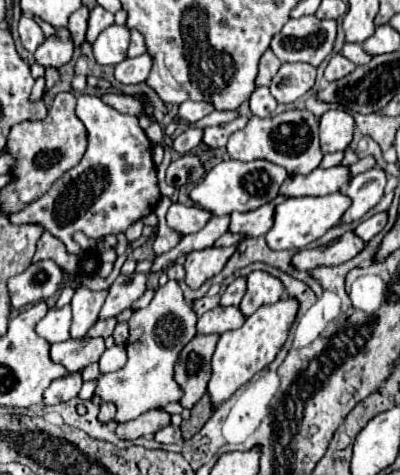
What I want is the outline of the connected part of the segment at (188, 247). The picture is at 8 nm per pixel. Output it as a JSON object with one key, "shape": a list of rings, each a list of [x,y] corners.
{"shape":[[[214,216],[214,218],[210,218],[208,224],[206,224],[200,232],[194,232],[194,234],[184,236],[178,246],[174,246],[172,250],[160,254],[160,256],[154,260],[152,270],[162,270],[162,268],[166,268],[168,264],[172,264],[172,262],[176,262],[178,258],[186,256],[186,254],[192,252],[192,250],[210,248],[224,232],[228,232],[228,226],[230,226],[230,218],[228,218],[228,216],[222,216],[222,218]]]}

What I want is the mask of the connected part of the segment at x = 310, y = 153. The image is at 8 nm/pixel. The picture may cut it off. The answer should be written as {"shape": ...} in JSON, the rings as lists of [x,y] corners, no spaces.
{"shape":[[[288,110],[270,118],[252,116],[242,130],[230,136],[228,154],[244,162],[264,158],[284,166],[288,174],[310,174],[322,162],[322,150],[318,144],[318,118],[308,110]]]}

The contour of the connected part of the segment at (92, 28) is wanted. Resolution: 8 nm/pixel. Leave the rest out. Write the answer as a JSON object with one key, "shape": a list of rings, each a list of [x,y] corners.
{"shape":[[[96,6],[92,12],[90,12],[90,20],[88,20],[88,32],[86,32],[86,42],[94,42],[98,38],[98,34],[108,28],[110,24],[114,24],[114,14],[110,14],[108,10]]]}

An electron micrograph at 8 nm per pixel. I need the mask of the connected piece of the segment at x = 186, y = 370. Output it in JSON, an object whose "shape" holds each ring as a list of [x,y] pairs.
{"shape":[[[218,334],[194,336],[178,356],[174,378],[182,386],[184,396],[180,404],[184,408],[192,408],[204,394],[212,374],[212,354],[216,350]]]}

